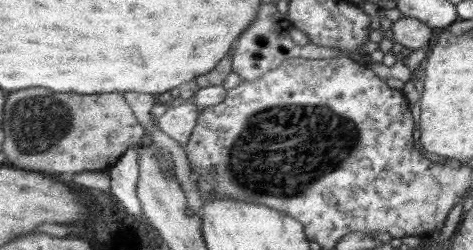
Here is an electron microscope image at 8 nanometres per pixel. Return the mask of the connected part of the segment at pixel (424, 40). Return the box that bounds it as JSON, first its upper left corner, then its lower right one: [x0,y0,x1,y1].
[388,16,433,51]

